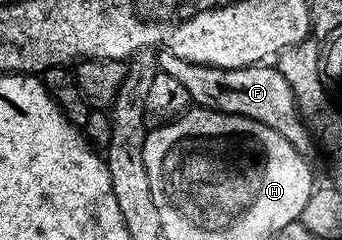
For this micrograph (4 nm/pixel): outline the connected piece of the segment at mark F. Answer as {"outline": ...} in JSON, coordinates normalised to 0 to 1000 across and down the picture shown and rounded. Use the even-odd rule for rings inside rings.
{"outline":[[[480,217],[465,229],[462,275],[477,304],[509,317],[509,333],[532,346],[576,446],[635,458],[652,475],[693,475],[754,517],[778,517],[778,533],[801,533],[813,567],[836,567],[836,583],[848,583],[848,600],[874,642],[904,638],[901,621],[915,592],[906,546],[865,458],[860,383],[848,383],[848,350],[836,350],[836,325],[804,271],[751,267],[664,292],[635,275],[582,275]]]}

